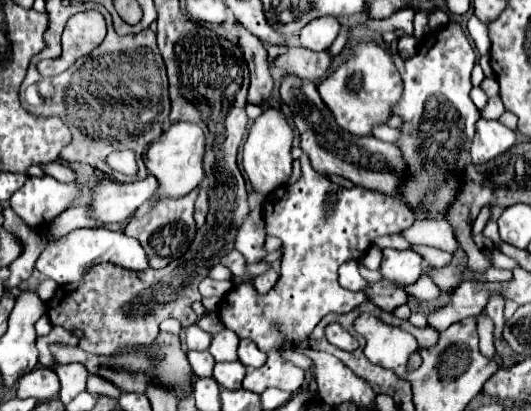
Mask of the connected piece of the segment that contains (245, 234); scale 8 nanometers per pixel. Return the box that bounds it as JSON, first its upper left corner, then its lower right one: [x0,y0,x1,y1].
[236,192,264,264]

